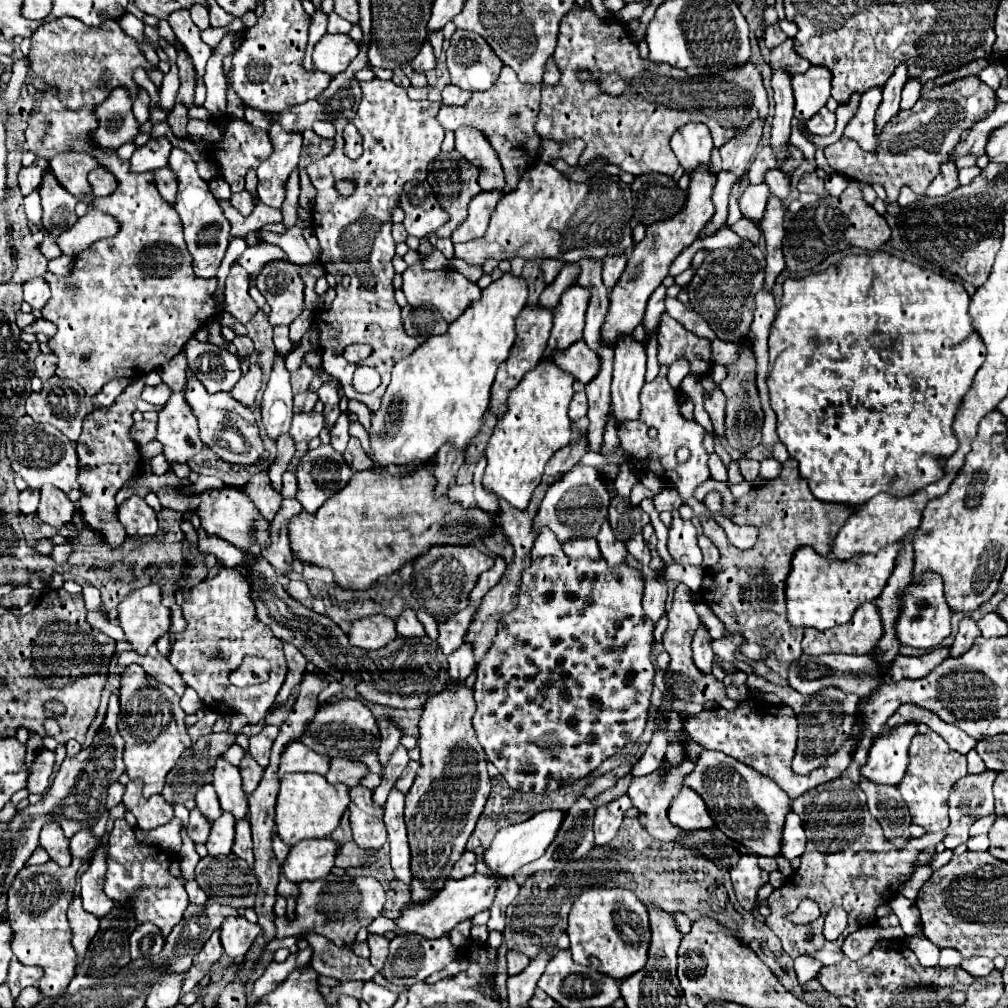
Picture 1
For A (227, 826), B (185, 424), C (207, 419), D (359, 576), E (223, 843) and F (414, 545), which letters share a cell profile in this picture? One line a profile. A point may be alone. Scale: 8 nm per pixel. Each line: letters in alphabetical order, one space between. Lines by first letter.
A E
B
C
D F

